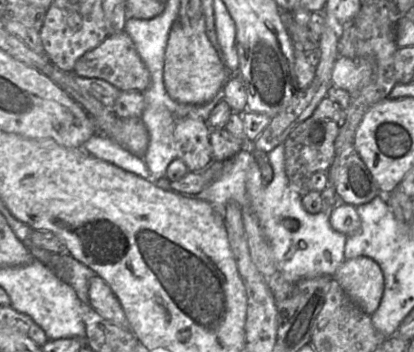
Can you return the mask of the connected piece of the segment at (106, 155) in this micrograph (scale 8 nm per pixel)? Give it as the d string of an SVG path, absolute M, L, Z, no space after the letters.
M94 134L83 144L83 148L96 158L144 179L150 179L150 172L143 157L131 154L103 134Z

